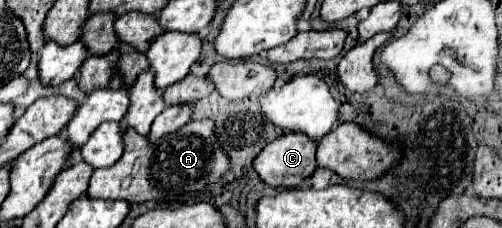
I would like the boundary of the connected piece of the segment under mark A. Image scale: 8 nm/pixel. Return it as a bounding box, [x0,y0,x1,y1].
[87,119,229,203]

